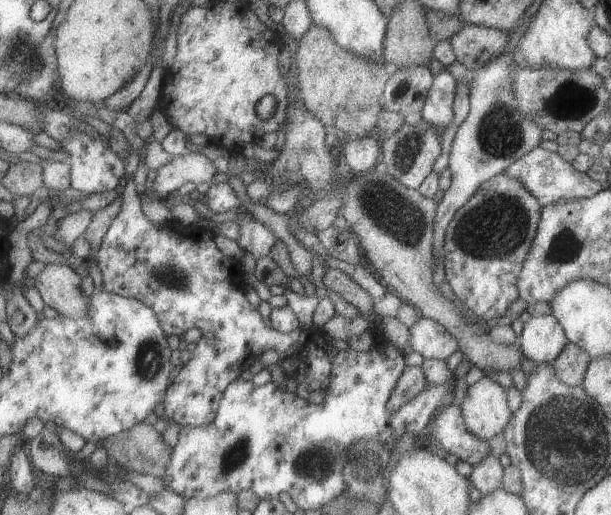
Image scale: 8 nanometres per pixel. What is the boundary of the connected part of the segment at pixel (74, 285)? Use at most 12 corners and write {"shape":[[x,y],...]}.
{"shape":[[47,264],[35,277],[58,314],[85,317],[92,302],[69,266]]}

